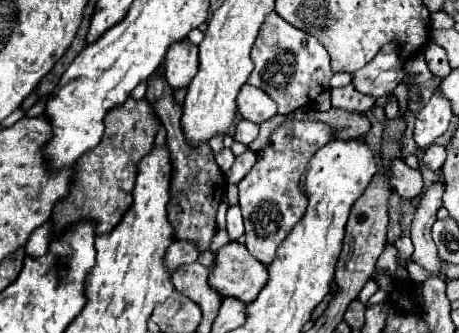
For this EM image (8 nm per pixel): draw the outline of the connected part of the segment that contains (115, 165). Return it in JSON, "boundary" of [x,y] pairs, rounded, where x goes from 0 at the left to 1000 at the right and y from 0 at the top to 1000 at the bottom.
{"boundary":[[[277,297],[264,321],[246,327],[229,351],[229,399],[220,429],[190,453],[163,495],[163,538],[150,586],[120,616],[111,664],[115,664],[115,712],[137,700],[146,676],[163,676],[163,664],[207,664],[207,706],[224,706],[242,694],[255,664],[268,652],[277,622],[290,610],[290,556],[298,532],[298,489],[312,465],[329,453],[338,429],[338,399],[346,387],[346,357],[333,321],[320,303]]]}

